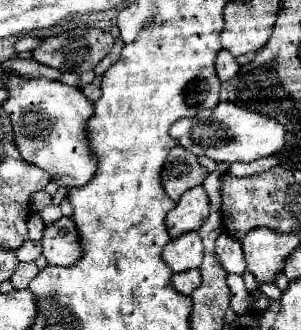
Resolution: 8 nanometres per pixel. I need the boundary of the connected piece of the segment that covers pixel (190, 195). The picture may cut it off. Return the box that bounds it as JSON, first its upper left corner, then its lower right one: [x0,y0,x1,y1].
[166,187,208,239]

